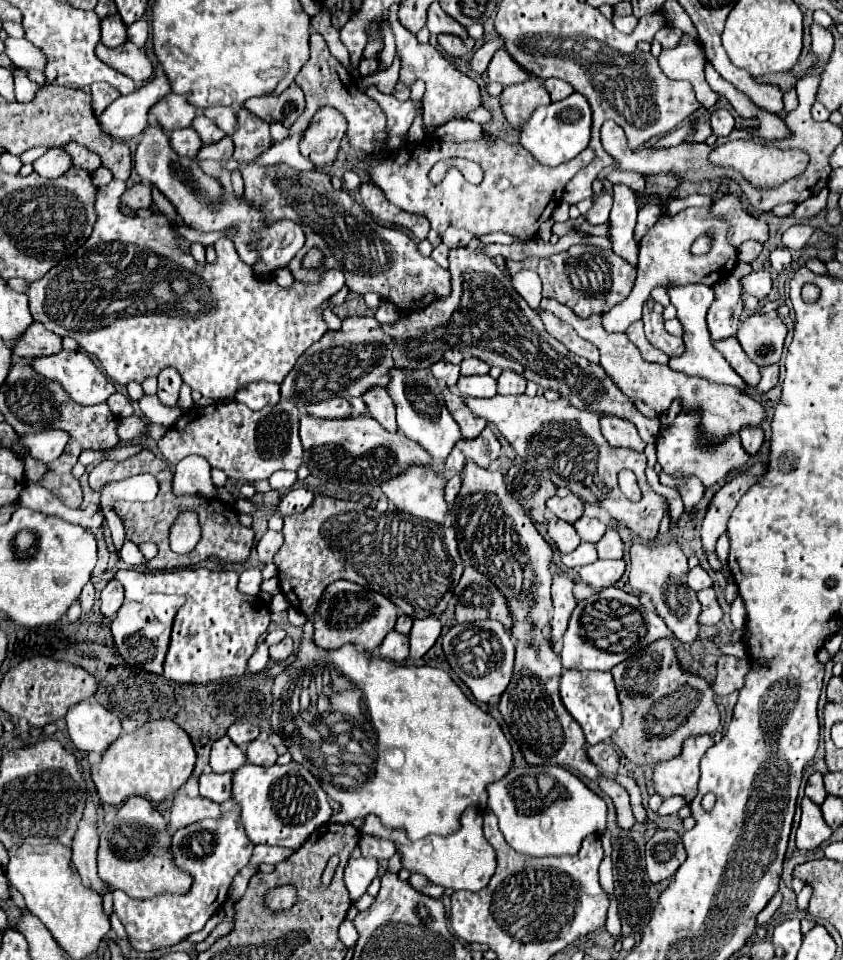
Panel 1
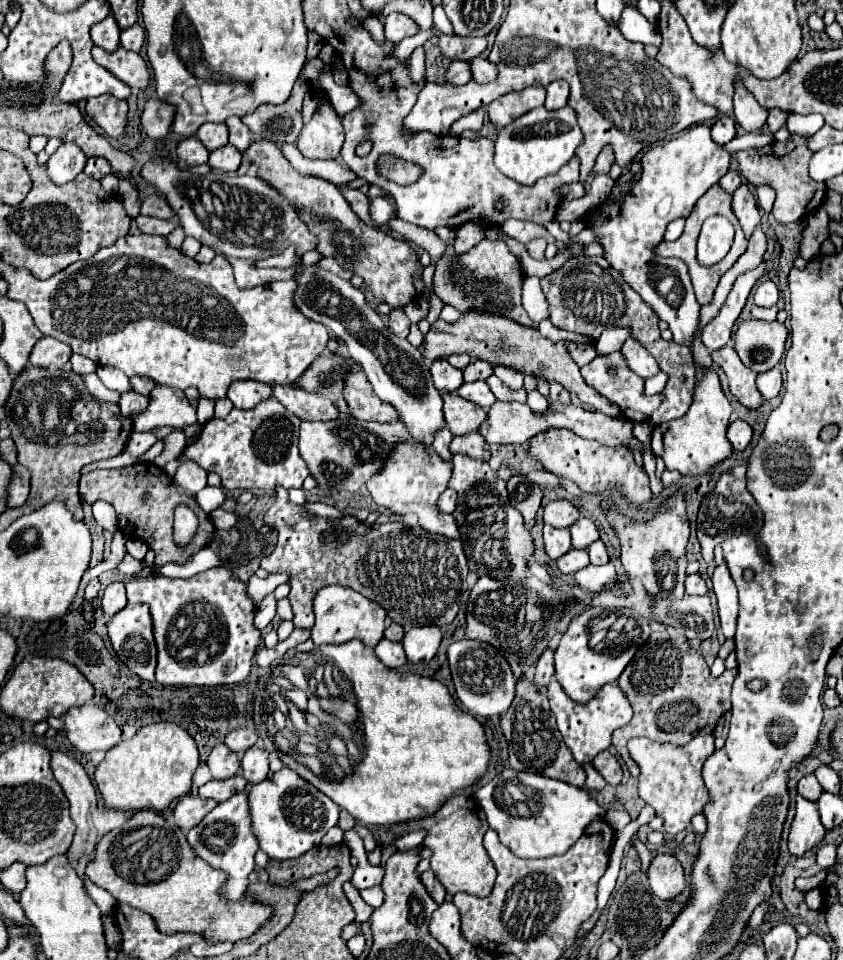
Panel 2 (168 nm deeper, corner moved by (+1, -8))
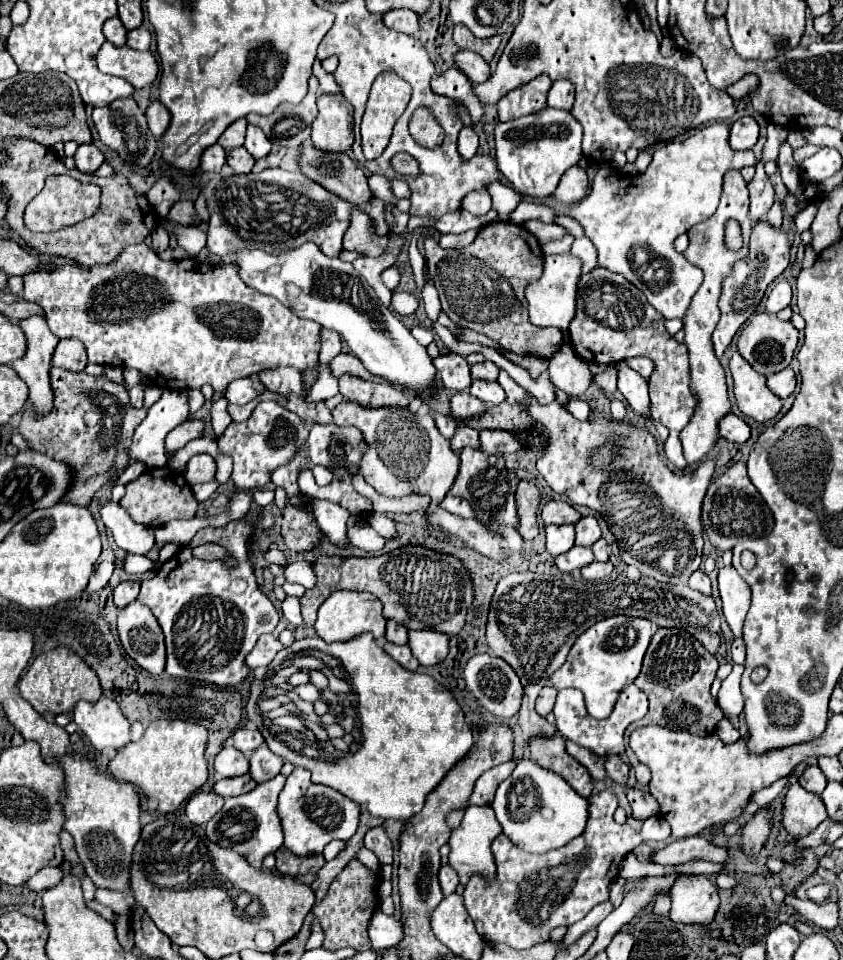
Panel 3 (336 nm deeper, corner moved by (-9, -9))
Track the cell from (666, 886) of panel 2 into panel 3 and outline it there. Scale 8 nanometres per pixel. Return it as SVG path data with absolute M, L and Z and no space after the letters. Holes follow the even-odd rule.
M681 874L669 890L669 918L685 924L709 924L717 912L717 888L699 874Z

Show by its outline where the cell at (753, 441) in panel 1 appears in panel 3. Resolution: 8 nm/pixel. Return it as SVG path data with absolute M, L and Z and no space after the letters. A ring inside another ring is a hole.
M727 414L719 424L719 434L735 444L745 444L751 438L751 428L743 418L737 418L735 414Z

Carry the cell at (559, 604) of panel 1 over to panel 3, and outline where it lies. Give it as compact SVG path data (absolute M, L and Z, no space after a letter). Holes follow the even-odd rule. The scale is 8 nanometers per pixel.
M545 684L539 698L537 698L537 706L535 710L541 714L541 716L547 716L551 710L553 710L553 704L555 704L555 696L557 696L557 688L551 686L551 684Z

